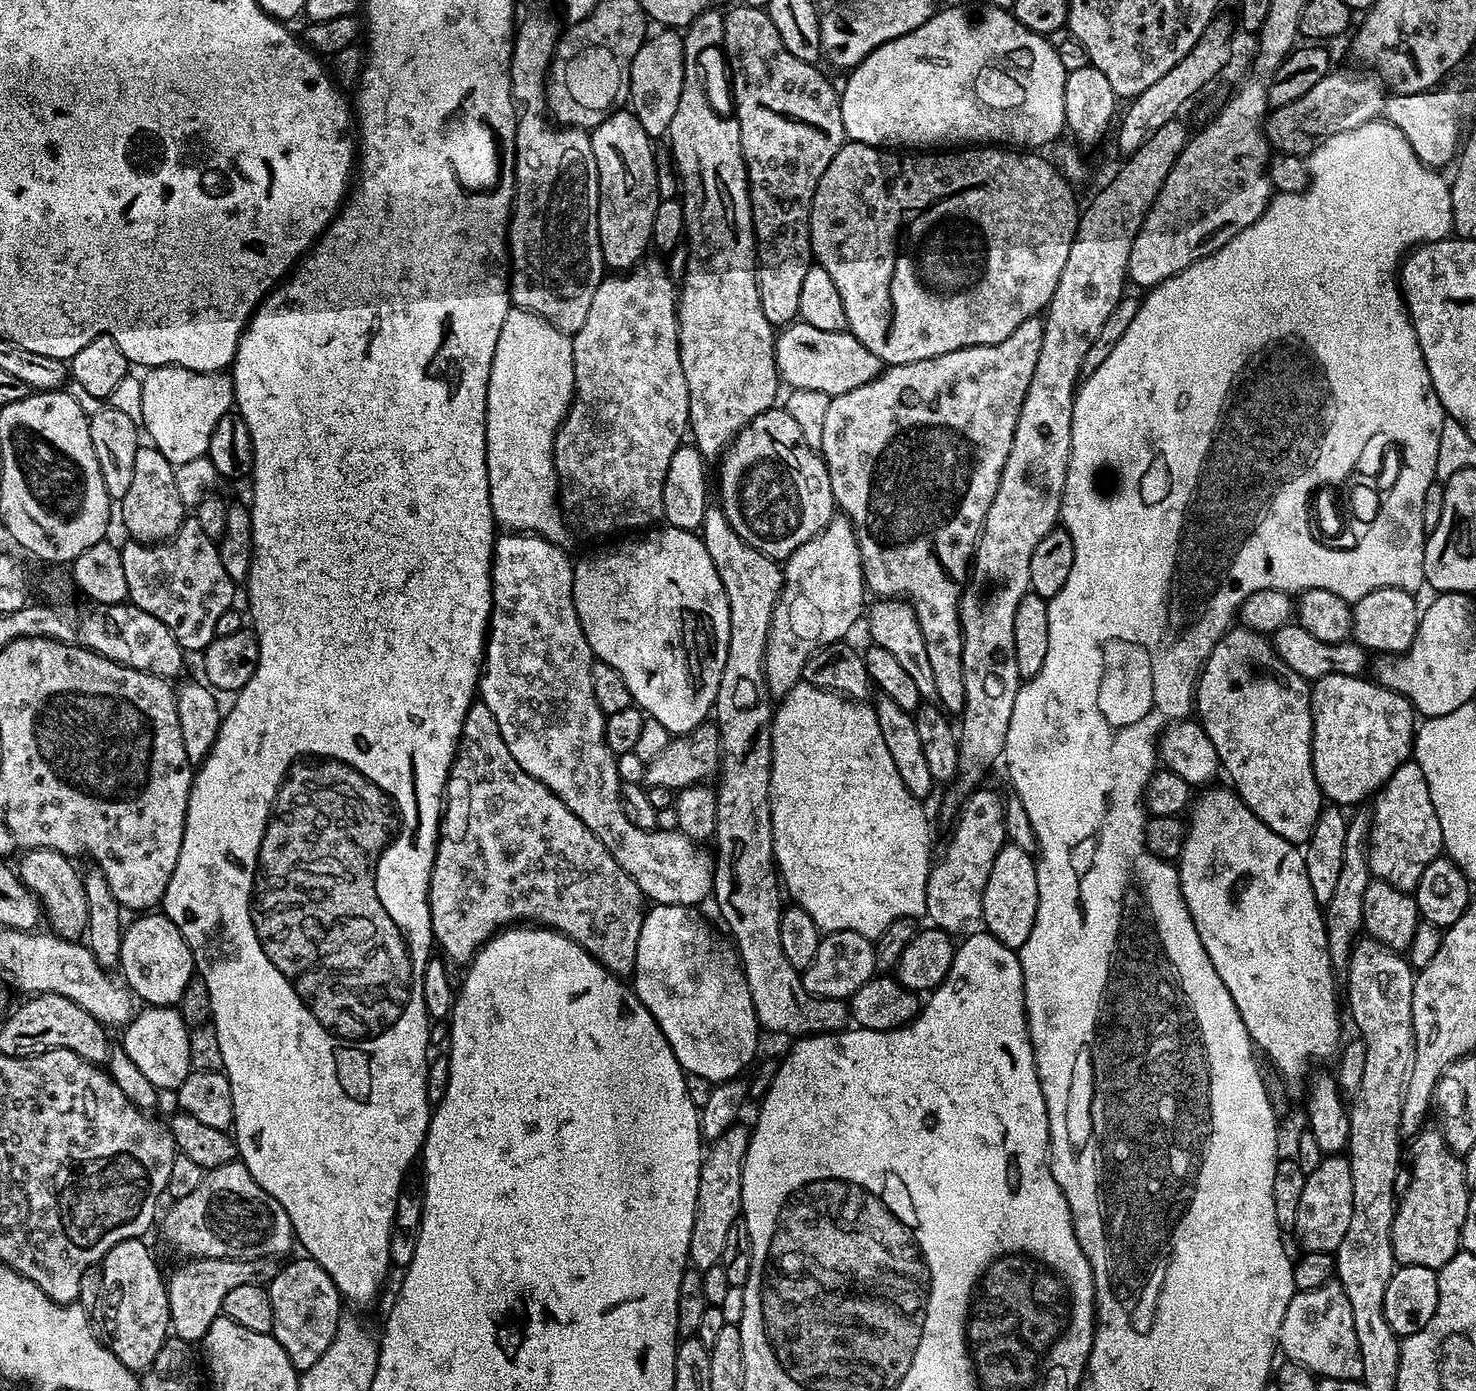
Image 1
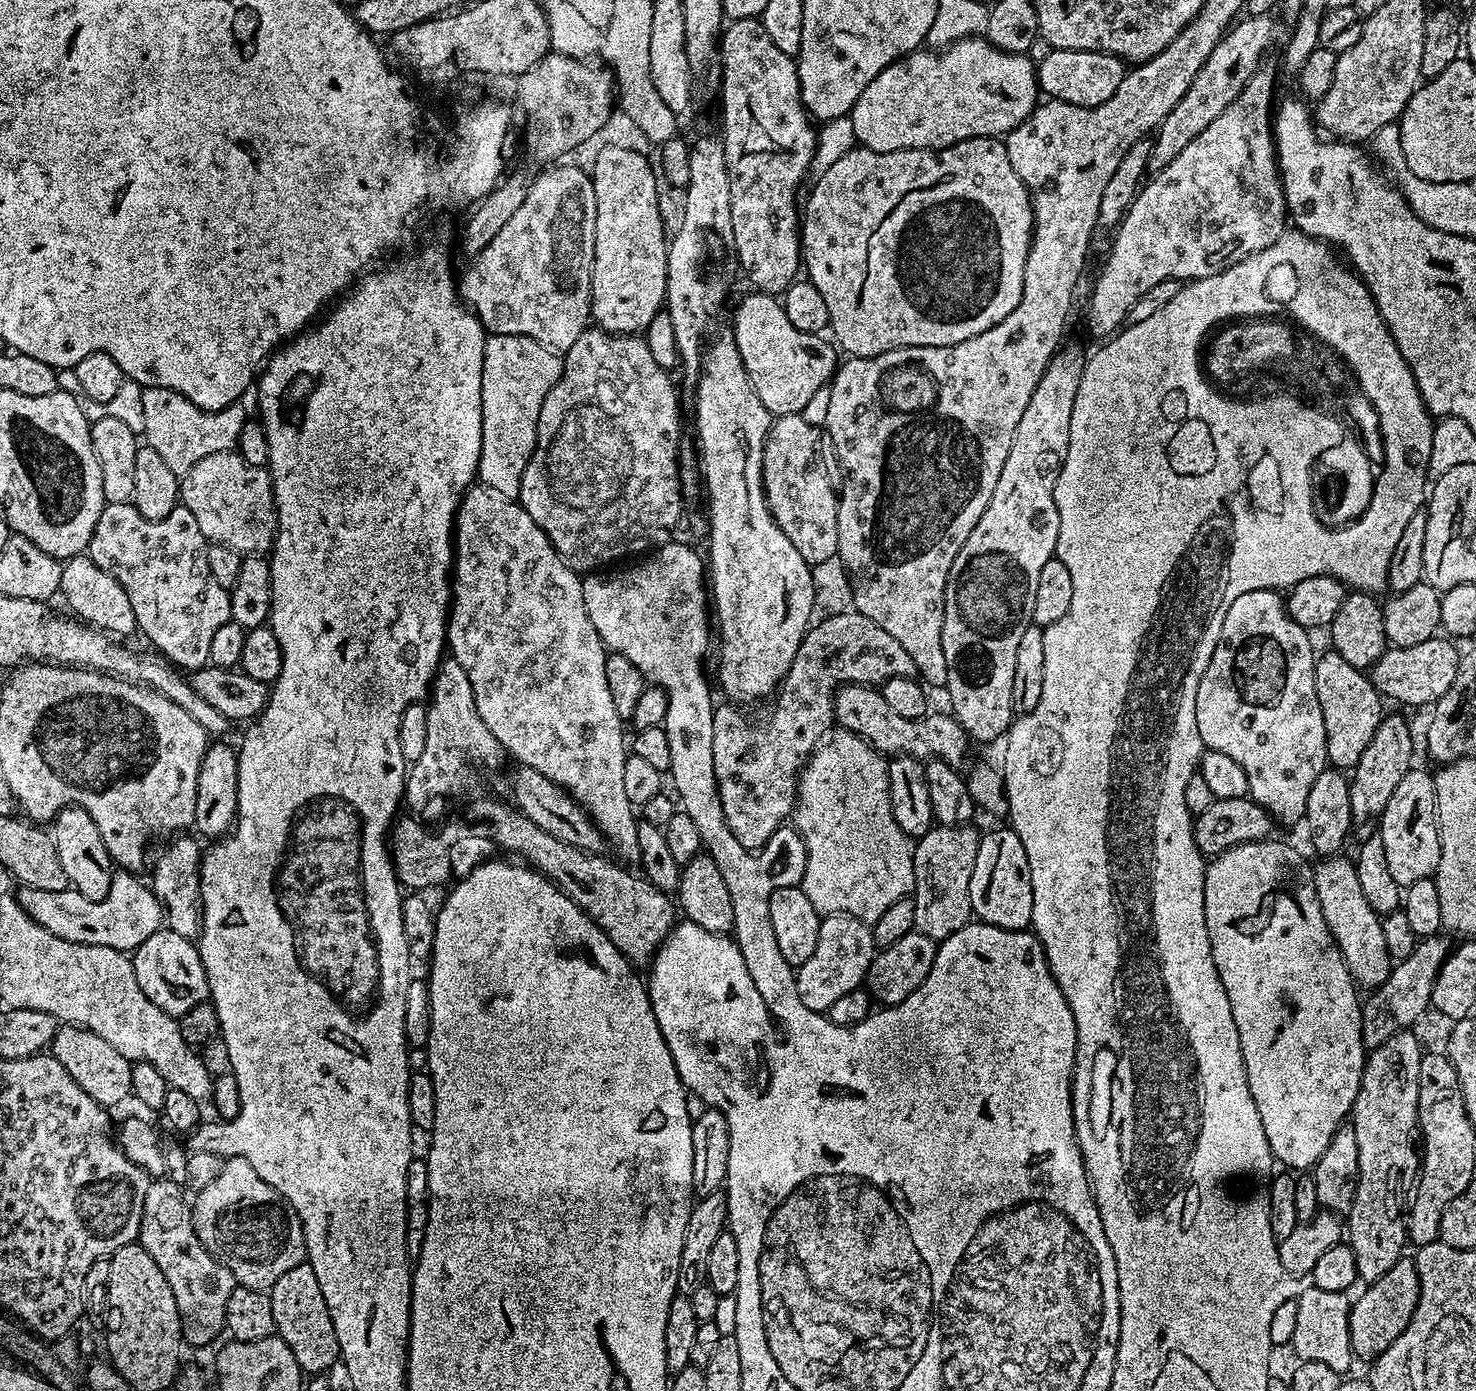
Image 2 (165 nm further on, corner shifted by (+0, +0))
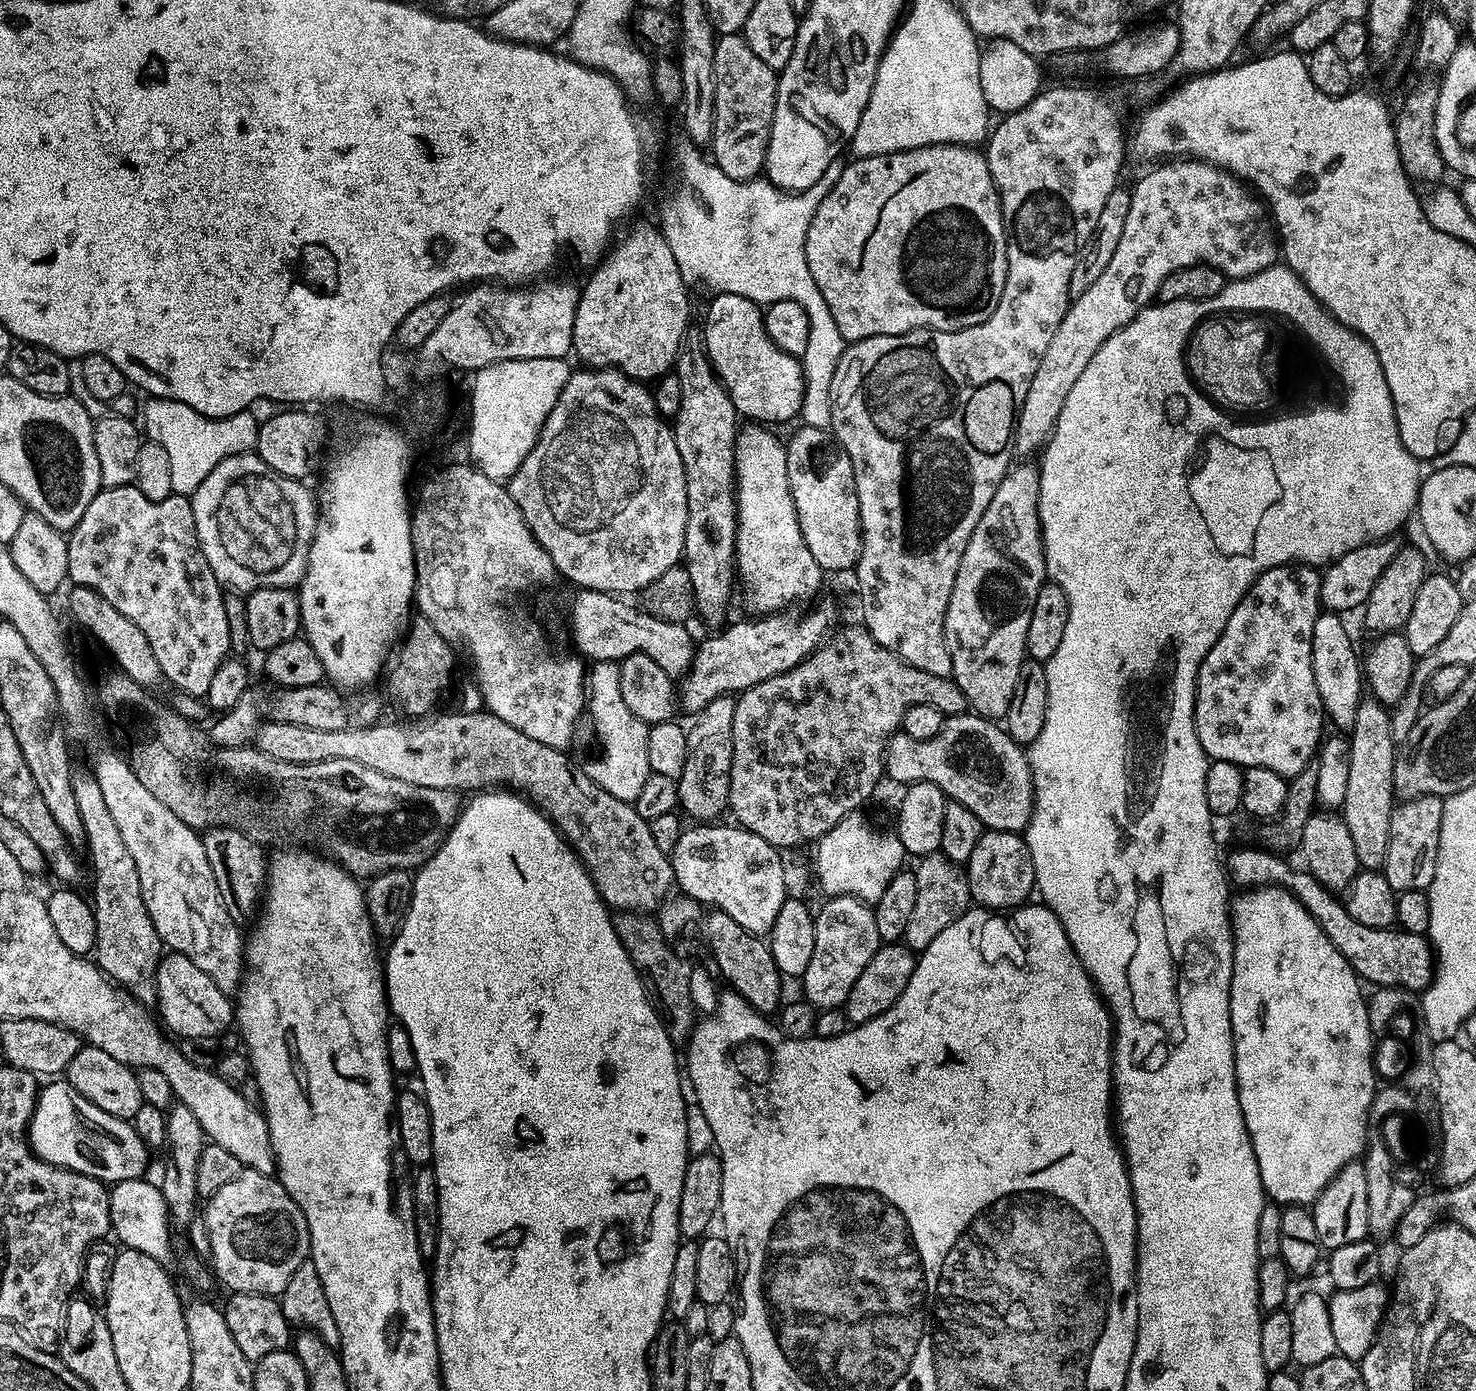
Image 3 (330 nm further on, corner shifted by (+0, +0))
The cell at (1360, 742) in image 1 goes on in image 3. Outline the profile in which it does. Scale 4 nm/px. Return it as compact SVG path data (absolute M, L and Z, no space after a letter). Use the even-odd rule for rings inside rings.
M1321 611L1314 622L1312 631L1312 669L1314 682L1318 686L1320 701L1324 707L1324 715L1336 730L1350 730L1354 726L1354 714L1358 714L1358 706L1362 699L1362 660L1356 656L1356 648L1352 645L1352 636L1344 625L1343 615Z

